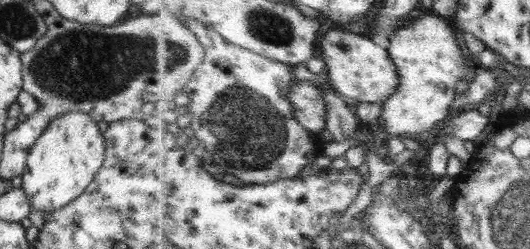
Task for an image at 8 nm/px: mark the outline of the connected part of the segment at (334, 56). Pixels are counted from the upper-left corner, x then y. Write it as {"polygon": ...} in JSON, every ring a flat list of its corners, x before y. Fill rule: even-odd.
{"polygon":[[328,30,320,41,318,57,325,63,332,88,358,103,384,103,401,83,398,66,387,48,377,46,370,36,350,30]]}

